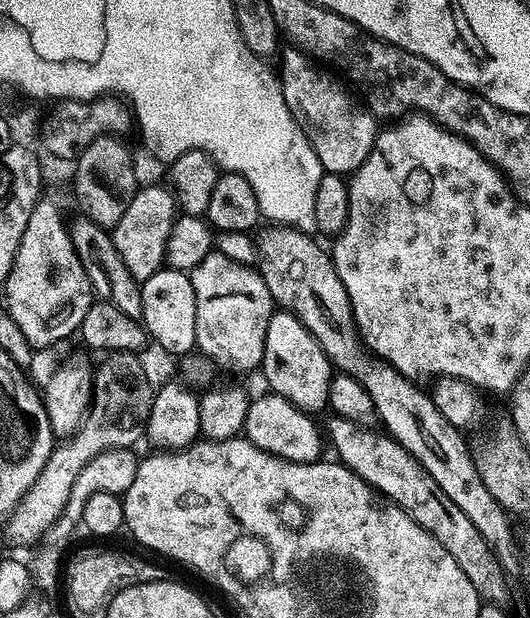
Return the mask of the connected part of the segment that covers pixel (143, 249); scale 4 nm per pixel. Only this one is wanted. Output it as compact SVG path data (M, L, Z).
M148 185L137 188L134 199L130 199L130 207L126 207L126 215L118 219L116 228L111 230L112 249L120 256L124 269L142 283L150 279L165 264L166 239L170 239L172 222L178 216L176 198L171 188L160 185Z

